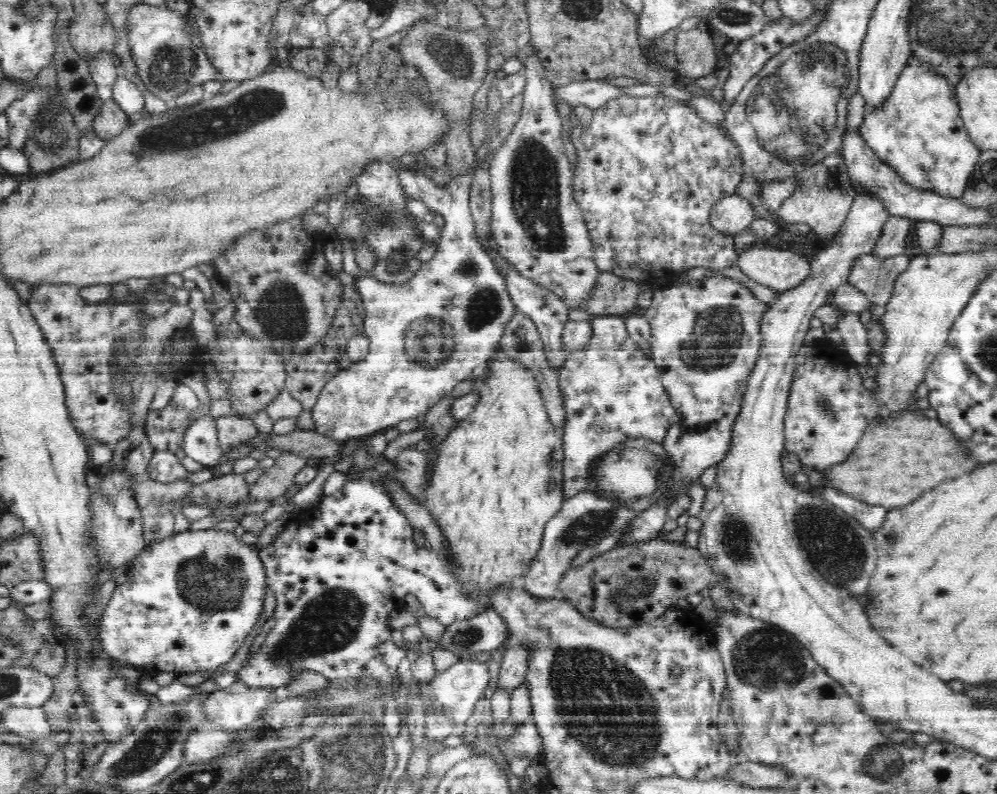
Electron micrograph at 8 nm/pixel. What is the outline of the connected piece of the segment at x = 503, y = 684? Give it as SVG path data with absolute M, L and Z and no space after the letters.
M513 642L503 654L495 686L503 688L508 694L511 694L515 688L523 684L527 671L527 658L527 649L523 648L523 645Z

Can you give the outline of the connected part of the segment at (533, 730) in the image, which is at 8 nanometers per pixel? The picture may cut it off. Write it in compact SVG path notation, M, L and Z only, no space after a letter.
M528 721L519 727L515 726L515 729L514 734L502 742L502 748L506 748L510 752L508 760L512 760L516 756L528 756L530 760L534 760L536 756L540 756L545 746L535 724Z

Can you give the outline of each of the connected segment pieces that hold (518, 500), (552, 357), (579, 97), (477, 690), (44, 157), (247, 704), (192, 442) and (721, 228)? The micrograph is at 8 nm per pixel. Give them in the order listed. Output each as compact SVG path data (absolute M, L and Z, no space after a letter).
M501 347L494 350L493 356L488 362L488 369L482 378L475 379L471 392L478 395L478 404L474 406L474 410L466 418L462 419L459 424L455 424L442 442L439 454L432 466L433 475L428 478L429 487L424 494L424 502L427 513L434 518L435 525L439 527L439 531L443 535L444 548L450 548L450 554L448 554L450 564L447 568L451 571L451 576L455 577L456 585L460 587L460 593L464 594L464 597L472 598L472 601L480 602L480 605L483 605L483 610L480 612L485 612L488 608L492 608L492 598L495 593L509 592L517 585L516 579L525 574L530 562L541 549L546 524L556 514L561 513L562 505L565 504L566 499L563 491L564 450L563 439L556 436L555 426L550 422L534 375L523 364L507 356Z
M495 240L486 241L482 245L484 249L488 248L488 250L492 251L494 262L497 264L497 268L499 268L497 271L505 280L507 291L517 307L517 310L528 315L536 323L540 338L544 343L546 359L548 359L548 363L552 365L552 369L558 371L558 368L562 366L569 355L568 351L563 350L561 334L564 325L568 322L568 310L570 307L566 305L560 297L557 297L552 293L552 291L534 283L532 279L520 275L510 263L508 263L502 256L499 256L499 253L497 252L499 250L498 243L496 243Z
M596 79L582 82L570 82L569 85L553 89L553 101L565 102L574 108L579 104L594 110L601 108L613 98L623 94L622 88L605 82L605 79Z
M460 659L450 668L436 674L430 682L419 683L418 693L422 695L424 709L427 710L428 703L433 700L439 702L449 717L454 719L454 724L462 729L466 720L472 716L472 711L476 702L484 696L484 690L490 685L490 673L488 665L485 662L475 661L473 659Z
M61 102L53 104L47 110L41 109L38 117L32 120L31 132L22 148L31 168L31 176L43 175L54 169L60 170L77 162L79 144L80 136L74 118Z
M238 680L230 686L204 696L208 721L234 733L244 730L258 718L264 708L278 700L276 689L250 688Z
M209 413L200 415L185 432L181 454L213 468L222 464L222 447L219 445L215 419Z
M736 193L722 198L710 213L709 223L722 234L734 236L749 228L754 220L753 205Z

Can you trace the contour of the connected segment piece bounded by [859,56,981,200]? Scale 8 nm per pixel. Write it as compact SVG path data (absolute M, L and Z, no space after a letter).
M911 56L899 74L894 88L878 108L871 108L865 114L860 134L884 164L891 166L894 172L907 185L915 189L939 194L940 197L961 198L968 189L968 180L973 176L981 150L970 140L961 120L957 95L953 83L940 73L932 63L917 56Z

